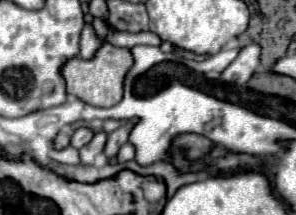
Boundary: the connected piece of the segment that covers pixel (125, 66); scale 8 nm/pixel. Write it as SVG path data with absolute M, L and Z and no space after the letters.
M105 42L95 52L95 56L89 60L85 60L81 56L69 58L61 68L61 76L65 78L67 94L77 96L79 100L83 100L91 106L113 106L123 96L123 78L125 78L127 70L131 68L131 64L133 64L133 60L131 60L131 52L127 48L117 48L109 42Z

